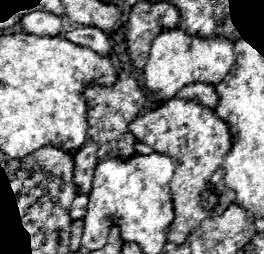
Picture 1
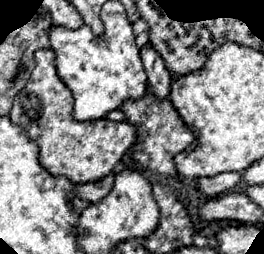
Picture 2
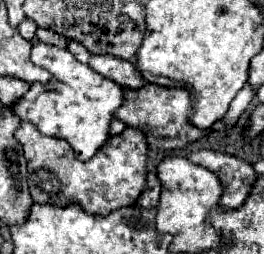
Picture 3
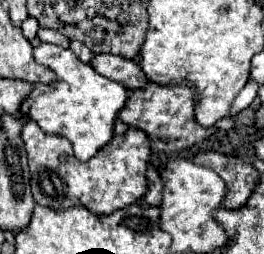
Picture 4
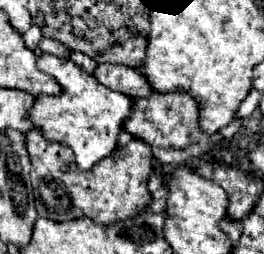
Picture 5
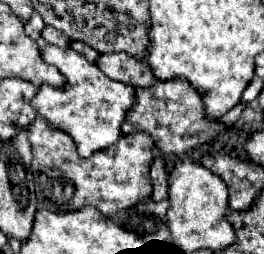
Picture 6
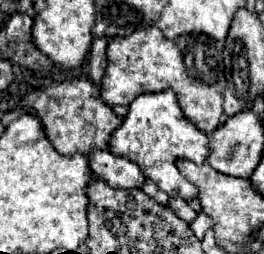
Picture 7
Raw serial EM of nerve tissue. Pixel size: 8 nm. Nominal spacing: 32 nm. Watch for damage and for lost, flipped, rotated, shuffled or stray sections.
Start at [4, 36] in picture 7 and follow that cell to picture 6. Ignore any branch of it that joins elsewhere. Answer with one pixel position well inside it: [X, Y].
[245, 180]

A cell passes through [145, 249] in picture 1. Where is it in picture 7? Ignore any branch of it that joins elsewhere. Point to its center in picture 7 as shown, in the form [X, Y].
[154, 134]

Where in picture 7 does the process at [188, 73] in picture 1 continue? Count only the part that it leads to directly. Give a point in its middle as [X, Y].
[62, 27]

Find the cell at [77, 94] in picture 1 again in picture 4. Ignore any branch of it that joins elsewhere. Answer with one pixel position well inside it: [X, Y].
[202, 35]

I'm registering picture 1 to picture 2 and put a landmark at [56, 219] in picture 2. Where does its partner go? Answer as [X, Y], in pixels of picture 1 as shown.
[243, 85]

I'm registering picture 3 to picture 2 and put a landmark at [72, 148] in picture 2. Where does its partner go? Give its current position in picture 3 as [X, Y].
[101, 183]

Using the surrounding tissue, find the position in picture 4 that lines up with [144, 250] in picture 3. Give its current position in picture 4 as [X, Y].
[144, 250]

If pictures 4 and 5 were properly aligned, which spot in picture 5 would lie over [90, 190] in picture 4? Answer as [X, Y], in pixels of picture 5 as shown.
[91, 200]

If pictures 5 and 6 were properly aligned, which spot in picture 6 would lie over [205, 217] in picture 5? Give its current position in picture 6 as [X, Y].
[204, 207]

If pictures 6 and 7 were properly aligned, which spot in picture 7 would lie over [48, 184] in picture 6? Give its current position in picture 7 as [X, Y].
[211, 66]

